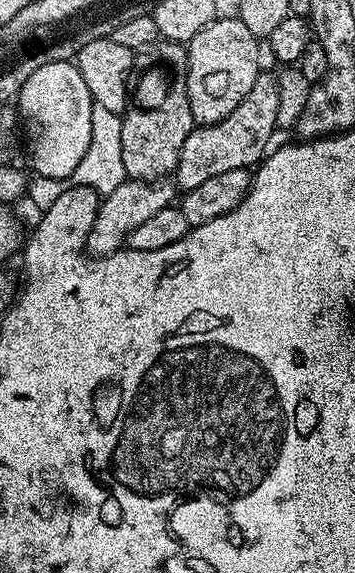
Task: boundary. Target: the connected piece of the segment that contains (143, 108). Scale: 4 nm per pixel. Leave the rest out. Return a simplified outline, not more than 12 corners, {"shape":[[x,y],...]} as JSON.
{"shape":[[161,43],[121,117],[126,178],[176,170],[195,128],[186,46]]}

